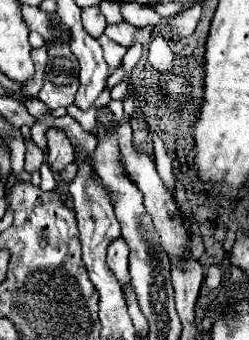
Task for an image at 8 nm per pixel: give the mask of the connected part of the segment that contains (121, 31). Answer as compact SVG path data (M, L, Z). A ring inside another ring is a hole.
M122 22L122 24L116 24L116 26L108 26L106 28L106 34L110 38L114 38L120 46L124 48L130 48L132 42L134 42L134 32L138 32L136 26L128 24L128 22Z

